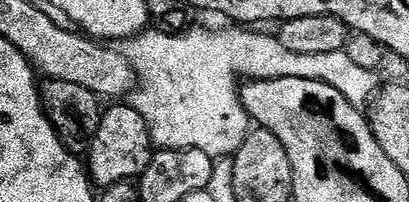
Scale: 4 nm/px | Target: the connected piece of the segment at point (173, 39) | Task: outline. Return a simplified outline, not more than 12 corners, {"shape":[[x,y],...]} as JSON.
{"shape":[[247,26],[119,46],[158,149],[233,156],[239,81],[309,78],[363,106],[376,73]]}

